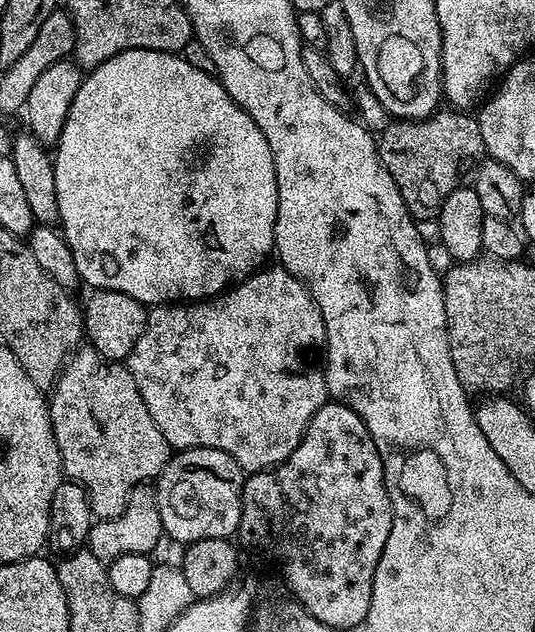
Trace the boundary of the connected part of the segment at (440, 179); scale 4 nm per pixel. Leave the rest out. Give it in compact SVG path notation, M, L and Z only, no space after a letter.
M439 109L426 119L394 119L380 132L376 142L380 161L384 169L388 169L392 181L396 181L396 189L400 189L400 197L404 197L406 208L415 220L435 218L444 205L445 198L453 190L463 186L465 179L462 178L465 177L466 170L468 175L484 155L478 120L462 109Z

